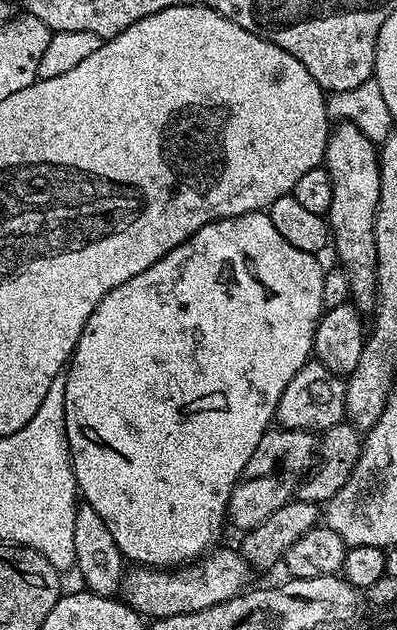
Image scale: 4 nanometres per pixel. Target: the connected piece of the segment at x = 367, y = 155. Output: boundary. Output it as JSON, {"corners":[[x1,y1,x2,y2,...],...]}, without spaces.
{"corners":[[350,122,332,127,323,163,331,176,331,208,327,215,332,249,337,249,340,269,349,278,352,305,362,312,374,309,377,297,377,249,373,213,379,204,381,159,378,147]]}

